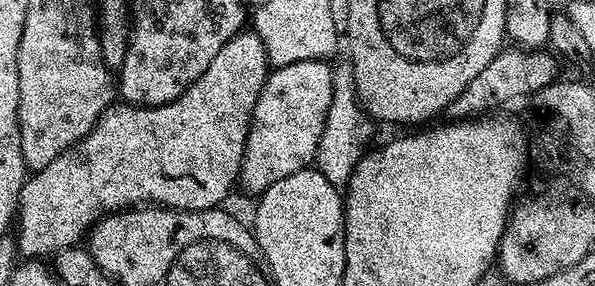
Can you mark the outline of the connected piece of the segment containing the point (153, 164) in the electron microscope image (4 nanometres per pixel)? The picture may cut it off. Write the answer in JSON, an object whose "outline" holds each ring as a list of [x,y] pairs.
{"outline":[[[243,32],[232,36],[232,40],[228,40],[228,44],[224,44],[224,48],[220,48],[220,52],[216,52],[216,60],[212,60],[212,64],[208,64],[208,68],[204,68],[201,76],[176,100],[172,100],[168,104],[160,104],[159,106],[111,104],[98,117],[97,124],[71,150],[66,150],[60,156],[56,156],[56,160],[52,160],[44,169],[31,173],[27,177],[26,183],[22,186],[22,191],[18,197],[18,208],[16,211],[16,230],[18,226],[16,245],[19,255],[26,260],[38,260],[43,257],[41,254],[53,256],[60,250],[77,247],[81,243],[78,241],[81,238],[83,241],[89,235],[90,230],[99,218],[105,218],[107,214],[113,214],[115,210],[138,208],[143,204],[153,204],[159,208],[169,208],[171,210],[213,210],[221,207],[225,203],[222,201],[229,196],[230,189],[236,186],[238,182],[238,173],[242,167],[242,157],[244,156],[244,148],[248,140],[248,132],[250,131],[250,117],[256,108],[256,100],[264,88],[266,78],[270,75],[271,69],[272,67],[268,56],[264,52],[264,44],[260,40],[260,36],[253,32]]]}

